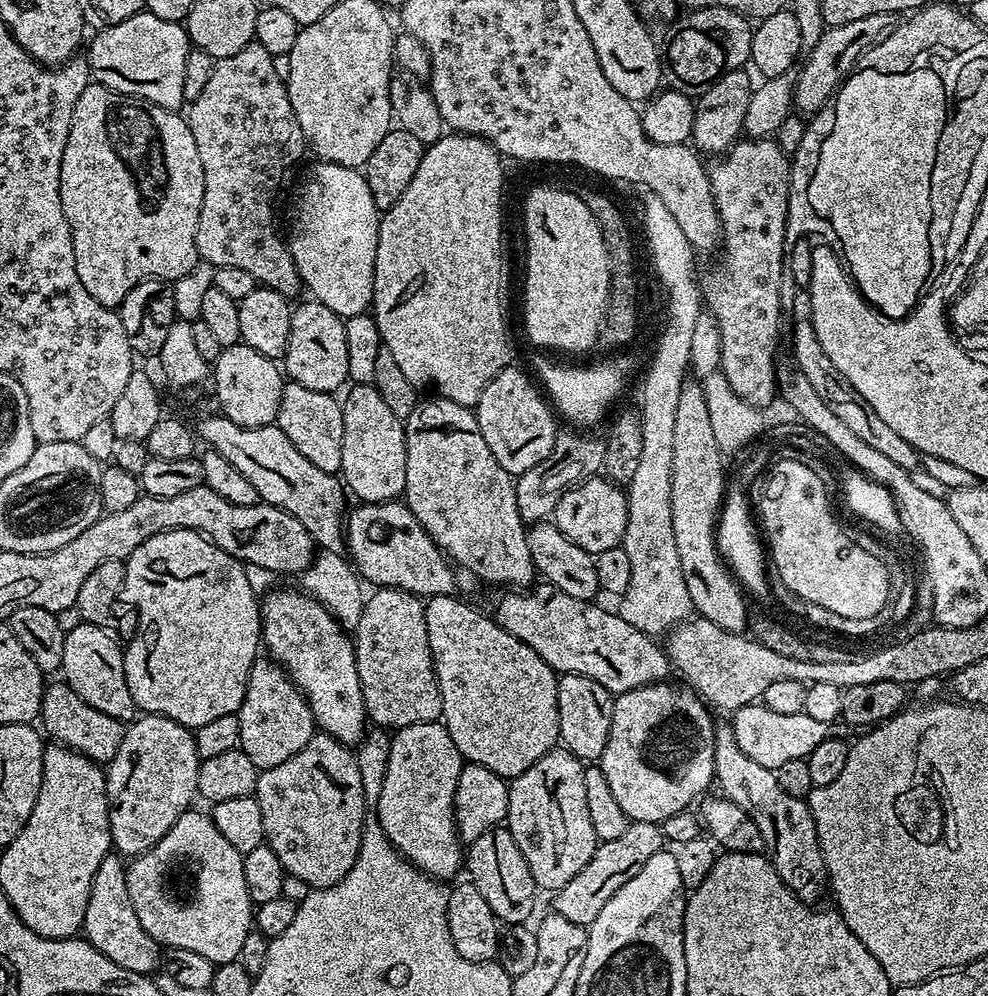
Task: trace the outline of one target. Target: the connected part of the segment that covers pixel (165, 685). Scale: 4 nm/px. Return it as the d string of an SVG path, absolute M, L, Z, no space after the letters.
M194 530L159 532L154 534L154 538L146 538L146 542L142 542L142 546L138 546L138 550L134 550L134 554L130 554L124 561L124 585L120 591L120 600L123 603L133 604L137 614L140 615L140 629L137 630L136 637L124 648L124 669L126 686L130 686L130 694L141 713L165 716L193 730L206 726L206 722L211 722L213 718L226 718L239 713L246 694L252 664L258 658L259 652L256 651L261 651L262 648L260 600L258 593L250 586L248 569L241 561L235 560L230 554L226 554Z

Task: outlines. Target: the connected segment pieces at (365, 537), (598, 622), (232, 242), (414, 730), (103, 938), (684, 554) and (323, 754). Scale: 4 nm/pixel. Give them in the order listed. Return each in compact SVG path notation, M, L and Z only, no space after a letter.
M360 502L355 506L357 508L353 512L351 509L346 516L346 552L361 581L381 588L401 588L402 591L413 592L415 596L421 598L451 596L457 591L455 589L457 569L453 567L442 549L432 541L430 534L426 534L426 530L418 522L418 518L414 518L407 504L403 502L386 504Z
M538 584L527 590L505 591L508 593L496 604L494 619L514 634L514 638L533 648L553 672L594 678L598 686L613 694L669 679L667 651L661 645L659 648L649 633L630 626L630 622L620 617L619 611L607 612L599 608L599 603L570 598L570 594L558 590L553 584Z
M253 42L247 44L242 50L238 50L238 54L230 54L230 58L215 61L210 79L206 81L202 94L198 94L198 98L187 105L186 119L190 126L190 134L194 134L194 146L198 146L198 158L202 158L202 174L204 175L202 210L200 211L198 230L196 231L196 249L200 259L210 262L216 269L222 266L235 266L238 270L247 270L255 278L257 285L273 288L278 294L295 298L299 292L302 292L302 285L285 237L282 232L276 229L276 191L279 190L284 175L303 158L304 152L306 153L306 141L302 130L298 126L298 118L294 118L294 110L290 106L287 83L282 78L278 78L278 70L274 70L272 58L269 52L262 50L260 44Z
M443 723L401 728L392 736L386 778L380 797L374 801L375 818L388 841L414 867L441 882L448 882L462 868L462 841L456 834L452 803L465 763Z
M109 854L106 858L102 858L102 866L98 866L98 874L94 874L94 882L90 886L90 902L86 902L82 936L98 951L106 954L110 962L122 966L122 970L151 977L161 967L162 948L154 938L150 938L150 934L146 934L146 930L142 930L142 922L138 922L138 913L134 910L134 902L130 902L130 890L126 886L127 877L125 861L119 855Z
M696 378L685 379L682 392L678 394L678 410L674 413L674 462L670 482L670 510L674 522L674 543L678 546L678 559L682 561L682 578L686 578L686 590L690 590L693 609L703 619L722 626L727 632L743 633L750 624L750 608L744 605L745 593L734 579L728 565L722 559L716 543L717 521L724 503L726 474L725 457L714 439L710 423L710 410L706 410L706 394L703 383Z
M317 731L308 745L294 754L294 758L286 758L286 762L263 769L257 775L254 795L258 806L262 806L264 839L274 854L278 854L278 862L282 862L287 875L302 878L312 890L329 888L334 882L346 878L350 866L354 866L358 858L366 815L362 774L349 745L338 742L327 732Z

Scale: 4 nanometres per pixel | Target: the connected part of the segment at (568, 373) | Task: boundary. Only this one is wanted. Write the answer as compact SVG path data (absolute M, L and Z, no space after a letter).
M633 350L627 352L614 352L614 355L600 358L588 364L568 364L560 362L559 357L550 355L546 352L535 353L536 356L531 360L531 371L539 387L545 392L547 399L555 408L555 411L563 416L578 428L592 428L598 423L609 410L610 406L625 392L630 382L643 371L644 361L637 356Z

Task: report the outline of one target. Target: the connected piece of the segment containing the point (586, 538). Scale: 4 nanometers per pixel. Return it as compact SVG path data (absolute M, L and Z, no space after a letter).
M607 478L583 480L575 488L568 489L554 513L558 530L562 530L574 546L582 546L582 550L593 554L623 545L627 521L628 497L625 489Z

